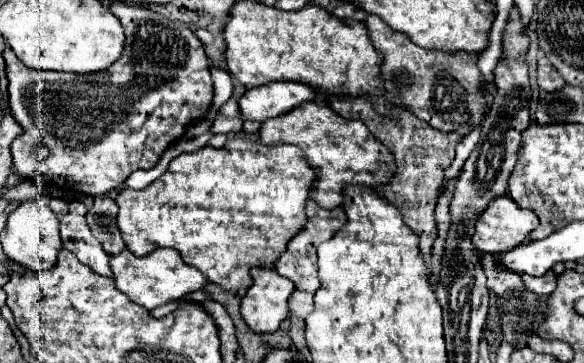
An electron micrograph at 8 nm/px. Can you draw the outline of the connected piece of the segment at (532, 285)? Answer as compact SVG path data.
M552 271L544 273L544 277L528 277L528 275L522 275L522 273L520 273L520 277L524 281L524 287L528 291L540 295L540 297L550 295L554 291L554 287L556 287L556 275Z

